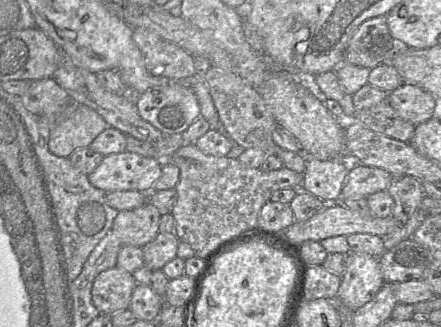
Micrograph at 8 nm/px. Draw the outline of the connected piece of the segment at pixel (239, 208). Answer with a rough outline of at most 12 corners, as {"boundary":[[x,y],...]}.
{"boundary":[[181,146],[171,212],[199,258],[258,225],[275,191],[269,172]]}

